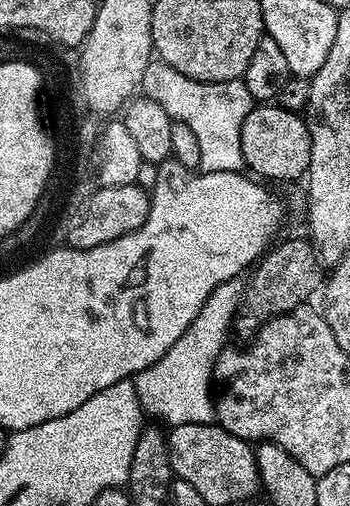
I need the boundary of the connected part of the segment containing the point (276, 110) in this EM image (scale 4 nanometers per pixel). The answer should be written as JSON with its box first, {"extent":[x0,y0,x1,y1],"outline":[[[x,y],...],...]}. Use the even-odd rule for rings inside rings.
{"extent":[241,105,311,182],"outline":[[[254,105],[253,111],[243,120],[241,147],[248,173],[258,179],[293,182],[296,178],[301,180],[308,175],[311,164],[311,136],[307,132],[307,124],[301,114],[284,110],[282,106]]]}

